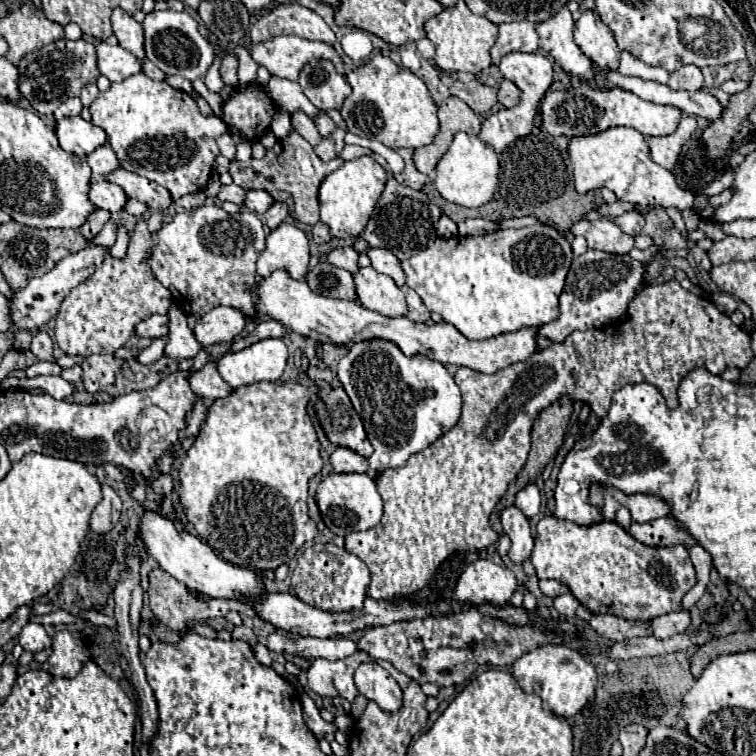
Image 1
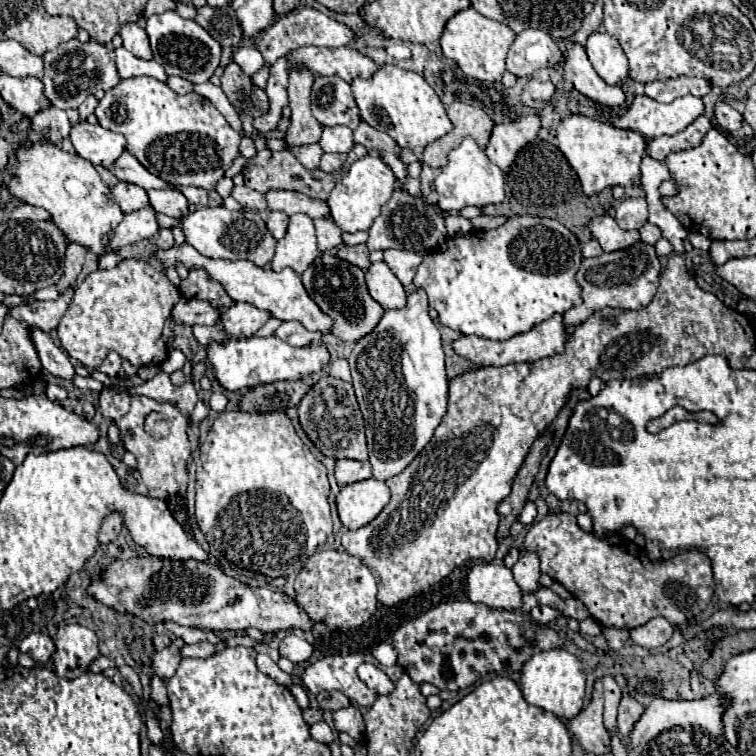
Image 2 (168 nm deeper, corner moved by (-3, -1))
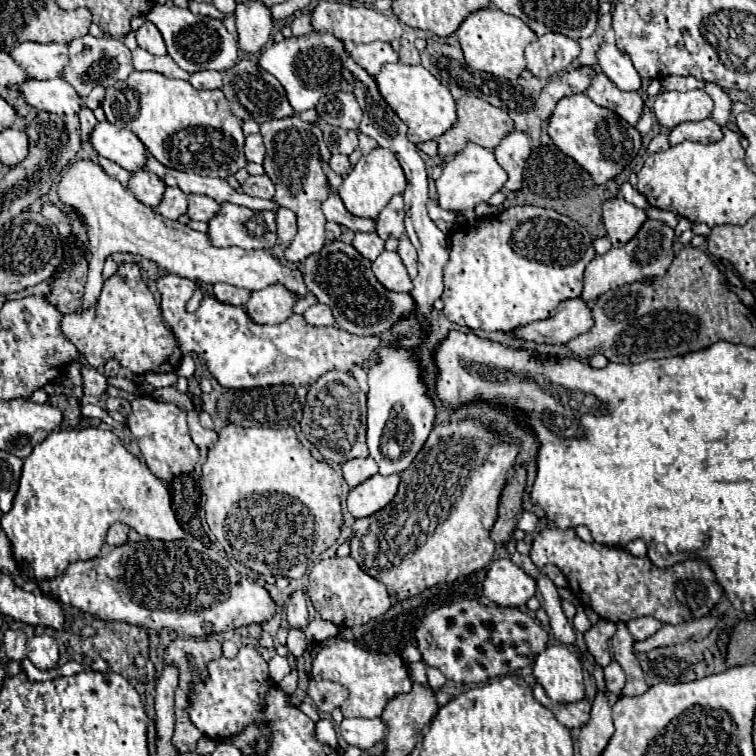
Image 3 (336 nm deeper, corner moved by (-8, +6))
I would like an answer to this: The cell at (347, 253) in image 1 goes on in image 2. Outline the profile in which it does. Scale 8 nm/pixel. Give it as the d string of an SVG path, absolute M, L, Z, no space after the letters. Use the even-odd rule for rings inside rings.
M358 244L358 246L340 246L338 256L340 256L342 260L346 260L346 262L358 266L358 268L362 268L362 270L366 270L366 268L370 266L370 260L368 260L370 252L368 252L366 244Z

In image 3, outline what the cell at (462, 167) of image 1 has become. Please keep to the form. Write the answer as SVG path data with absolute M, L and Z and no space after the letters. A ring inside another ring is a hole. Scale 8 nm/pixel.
M471 143L461 153L457 153L451 161L445 163L441 177L435 181L437 193L439 193L439 207L447 209L447 211L459 211L459 209L475 207L479 203L489 201L491 195L501 191L505 181L507 181L507 173L497 163L493 151Z

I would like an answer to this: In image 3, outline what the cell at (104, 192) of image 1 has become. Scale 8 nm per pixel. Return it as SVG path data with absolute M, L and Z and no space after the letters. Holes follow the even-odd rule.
M139 171L139 173L133 173L131 179L129 179L129 191L139 199L143 201L145 205L149 207L155 207L159 205L163 193L165 193L165 183L155 175L155 173L149 173L149 171Z

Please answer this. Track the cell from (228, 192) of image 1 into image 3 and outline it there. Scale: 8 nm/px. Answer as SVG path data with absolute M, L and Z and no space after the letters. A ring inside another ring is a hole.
M267 175L249 177L241 185L241 189L243 189L243 193L247 193L251 197L261 197L261 199L273 199L273 195L275 195L275 185Z

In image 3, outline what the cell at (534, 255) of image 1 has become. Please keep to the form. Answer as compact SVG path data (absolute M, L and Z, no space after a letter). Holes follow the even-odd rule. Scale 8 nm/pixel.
M509 207L495 217L485 217L475 227L461 227L451 235L449 261L443 267L443 315L473 331L511 331L515 327L549 319L565 299L579 297L583 291L583 271L595 257L589 231L567 215L543 207Z

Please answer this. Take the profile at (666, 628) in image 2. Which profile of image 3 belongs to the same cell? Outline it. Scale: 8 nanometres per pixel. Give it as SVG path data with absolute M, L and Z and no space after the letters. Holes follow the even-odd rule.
M639 617L629 621L627 627L629 627L629 633L635 637L635 641L645 641L647 637L653 637L663 627L663 623L655 617Z

